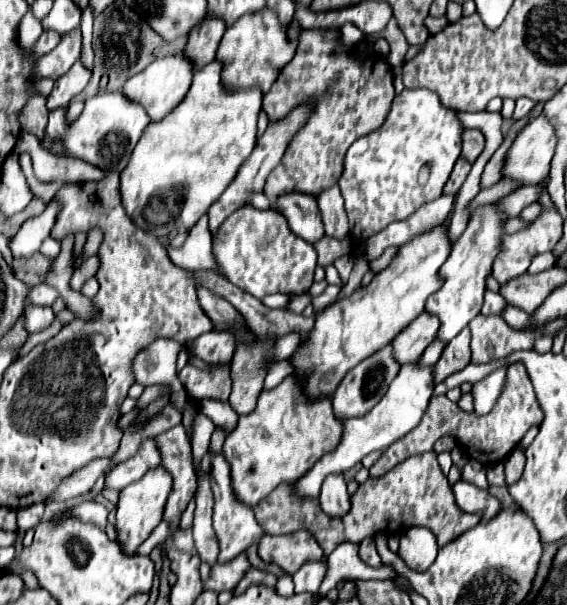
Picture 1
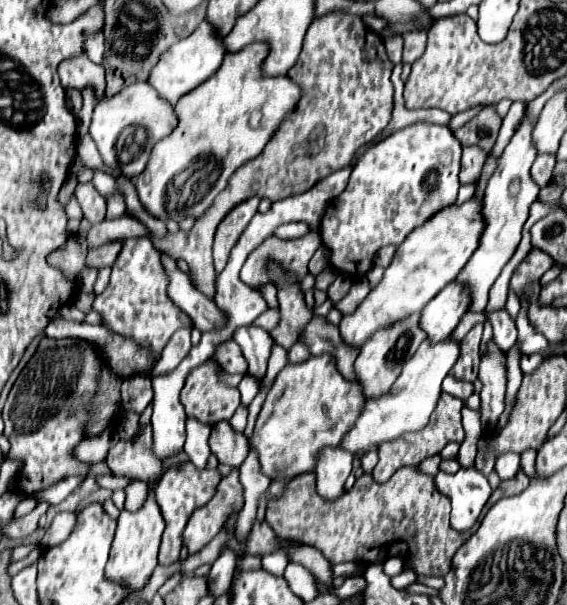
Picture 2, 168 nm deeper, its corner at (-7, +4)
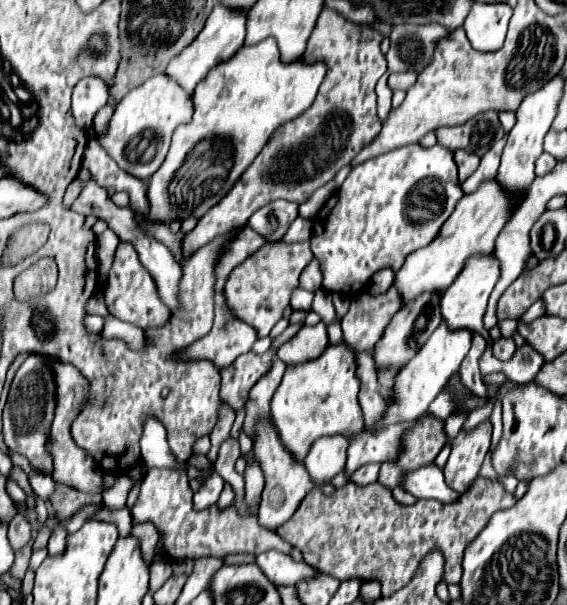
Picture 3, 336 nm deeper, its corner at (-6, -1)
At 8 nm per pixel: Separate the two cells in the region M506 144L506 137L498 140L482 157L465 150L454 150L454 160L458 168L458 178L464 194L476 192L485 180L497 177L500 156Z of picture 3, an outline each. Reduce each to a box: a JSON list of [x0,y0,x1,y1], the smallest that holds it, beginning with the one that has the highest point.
[[461,137,506,194],[454,150,480,183]]

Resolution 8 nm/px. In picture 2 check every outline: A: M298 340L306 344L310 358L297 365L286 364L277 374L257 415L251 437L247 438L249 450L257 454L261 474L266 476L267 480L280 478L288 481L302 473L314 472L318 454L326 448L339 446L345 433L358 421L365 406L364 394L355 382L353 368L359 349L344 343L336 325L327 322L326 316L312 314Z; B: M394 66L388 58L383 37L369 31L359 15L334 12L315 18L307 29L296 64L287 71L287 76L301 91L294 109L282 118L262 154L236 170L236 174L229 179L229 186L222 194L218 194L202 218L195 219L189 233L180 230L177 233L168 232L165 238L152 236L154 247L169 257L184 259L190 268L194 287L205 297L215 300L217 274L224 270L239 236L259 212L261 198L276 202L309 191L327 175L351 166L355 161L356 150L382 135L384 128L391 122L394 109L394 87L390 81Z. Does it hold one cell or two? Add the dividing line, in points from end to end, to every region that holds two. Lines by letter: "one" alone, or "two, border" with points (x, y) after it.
A: two, border (311, 356), (322, 353), (329, 354), (333, 358), (337, 370), (345, 378), (354, 382)
B: two, border (260, 198), (253, 194), (242, 200), (215, 228), (212, 259), (216, 274)

